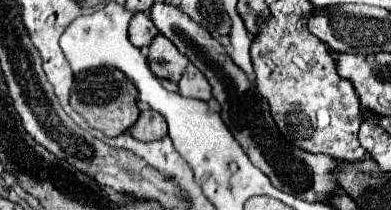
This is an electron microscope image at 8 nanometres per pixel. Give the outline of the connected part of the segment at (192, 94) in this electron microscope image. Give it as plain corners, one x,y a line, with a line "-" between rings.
189,64
183,78
179,80
179,94
189,96
189,98
199,98
199,100
209,100
211,98
211,86
205,80
205,74

